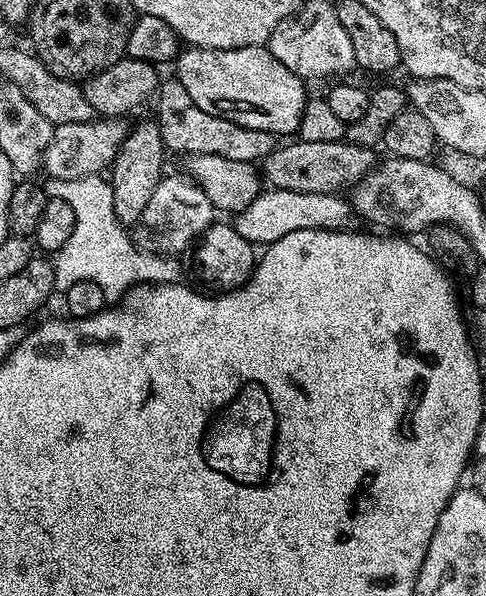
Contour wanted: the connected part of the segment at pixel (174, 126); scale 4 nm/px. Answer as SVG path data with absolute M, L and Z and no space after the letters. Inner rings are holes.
M176 79L160 82L155 94L156 101L155 120L170 154L219 155L226 159L261 163L275 148L275 137L272 133L255 131L255 127L243 127L239 123L231 123L231 119L219 119L219 115L207 115L207 111L199 111L191 95L187 95L187 87L183 87L183 83Z

